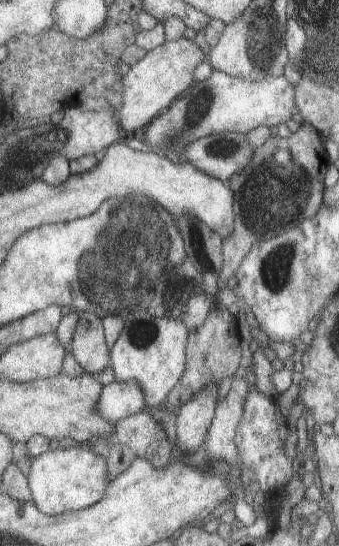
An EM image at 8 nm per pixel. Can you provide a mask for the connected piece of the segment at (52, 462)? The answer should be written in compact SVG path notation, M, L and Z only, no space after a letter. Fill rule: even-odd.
M88 446L50 450L34 462L32 472L30 472L34 502L48 516L68 514L74 510L86 510L104 498L104 494L108 492L108 488L112 484L110 474L112 474L110 462Z

